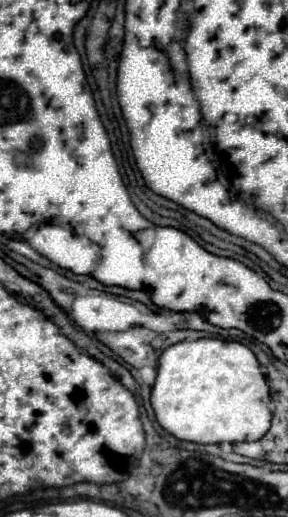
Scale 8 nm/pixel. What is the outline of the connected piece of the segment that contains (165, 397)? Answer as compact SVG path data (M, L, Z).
M200 338L200 340L184 340L166 348L160 356L158 376L152 386L150 396L154 414L158 424L176 436L178 440L188 440L196 444L220 444L220 442L246 442L246 440L260 440L270 430L272 410L270 410L270 390L266 376L260 370L260 364L254 352L234 340L214 340L214 338Z

